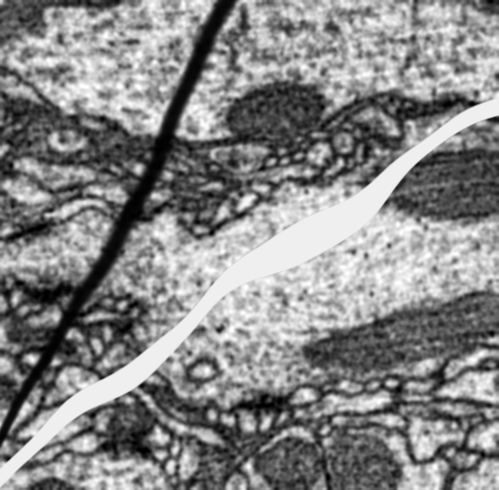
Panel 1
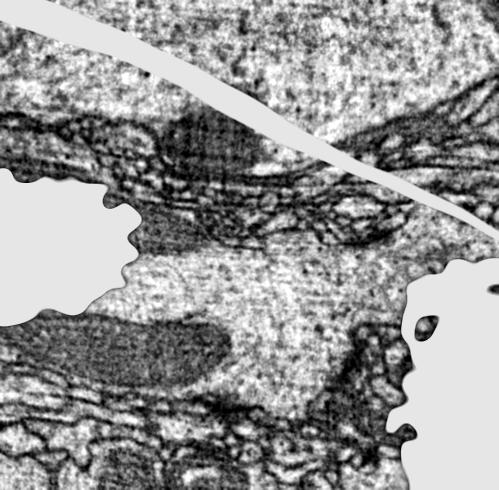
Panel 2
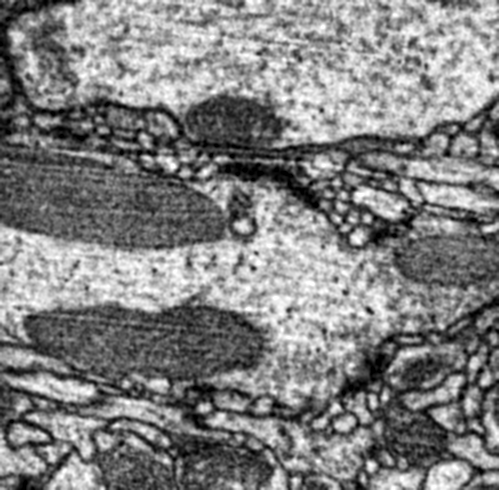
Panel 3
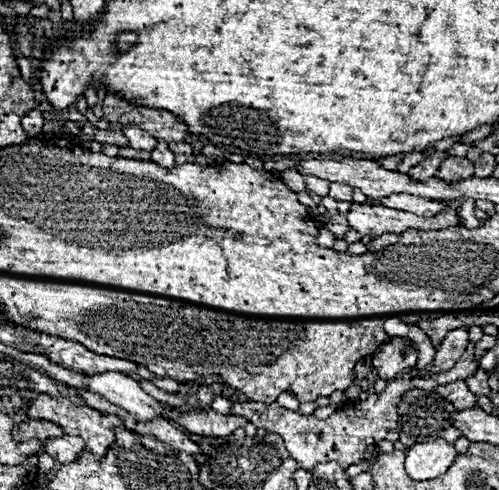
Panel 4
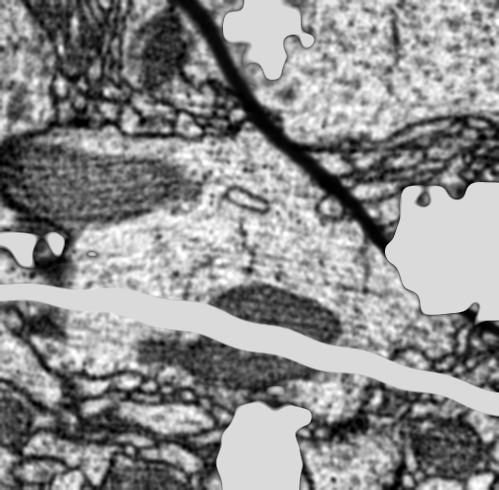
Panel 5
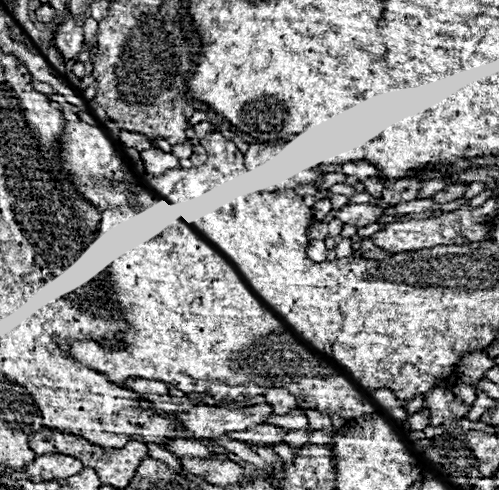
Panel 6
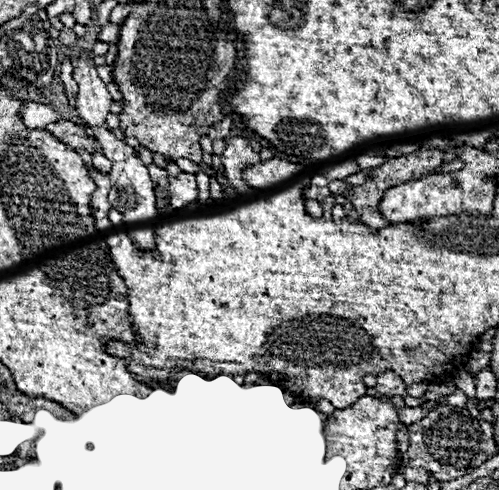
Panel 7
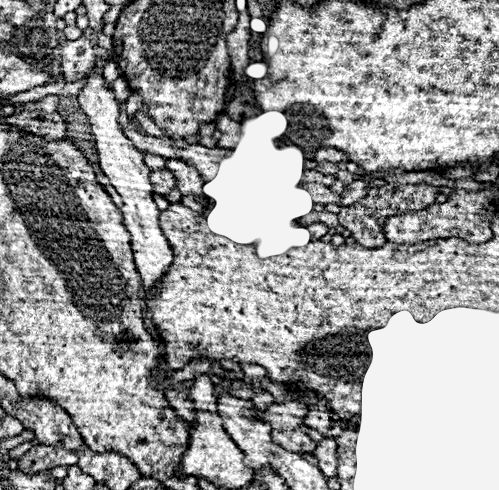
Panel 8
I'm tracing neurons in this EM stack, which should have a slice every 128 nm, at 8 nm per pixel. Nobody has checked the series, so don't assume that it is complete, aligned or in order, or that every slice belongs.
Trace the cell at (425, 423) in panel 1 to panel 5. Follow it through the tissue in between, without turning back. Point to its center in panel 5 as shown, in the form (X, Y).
(96, 460)

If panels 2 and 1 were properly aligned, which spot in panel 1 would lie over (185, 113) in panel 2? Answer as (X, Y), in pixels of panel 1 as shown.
(294, 85)

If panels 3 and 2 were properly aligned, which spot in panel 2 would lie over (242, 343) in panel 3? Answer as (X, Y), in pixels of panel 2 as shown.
(240, 349)

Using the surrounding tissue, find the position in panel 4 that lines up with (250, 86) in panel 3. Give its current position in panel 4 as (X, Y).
(244, 90)

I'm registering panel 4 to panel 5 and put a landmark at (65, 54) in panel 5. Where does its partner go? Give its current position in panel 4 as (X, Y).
(45, 96)

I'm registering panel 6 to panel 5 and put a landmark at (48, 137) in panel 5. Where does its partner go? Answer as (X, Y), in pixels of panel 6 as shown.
(45, 126)

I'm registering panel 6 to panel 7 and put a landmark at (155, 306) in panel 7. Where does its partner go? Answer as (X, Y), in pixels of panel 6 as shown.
(172, 326)

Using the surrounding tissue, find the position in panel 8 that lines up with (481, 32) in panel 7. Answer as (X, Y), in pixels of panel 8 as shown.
(488, 17)

